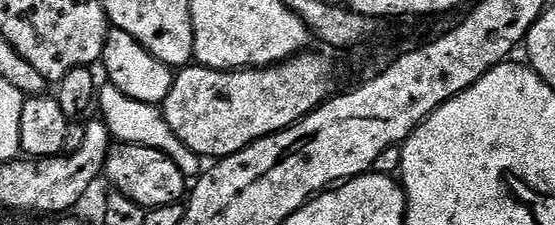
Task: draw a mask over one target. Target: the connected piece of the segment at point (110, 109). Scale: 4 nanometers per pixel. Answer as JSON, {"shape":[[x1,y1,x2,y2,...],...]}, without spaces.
{"shape":[[103,83,97,89,97,107,99,105,98,116,101,118,112,138,116,142,124,145,140,145,145,148,152,148,154,151,161,151,181,169,187,179,195,179,200,176,201,158,199,154,185,147,177,135,169,127,169,123,163,117,162,108,158,105,146,105,145,103,134,101,129,96,123,94,117,87,110,83]]}

